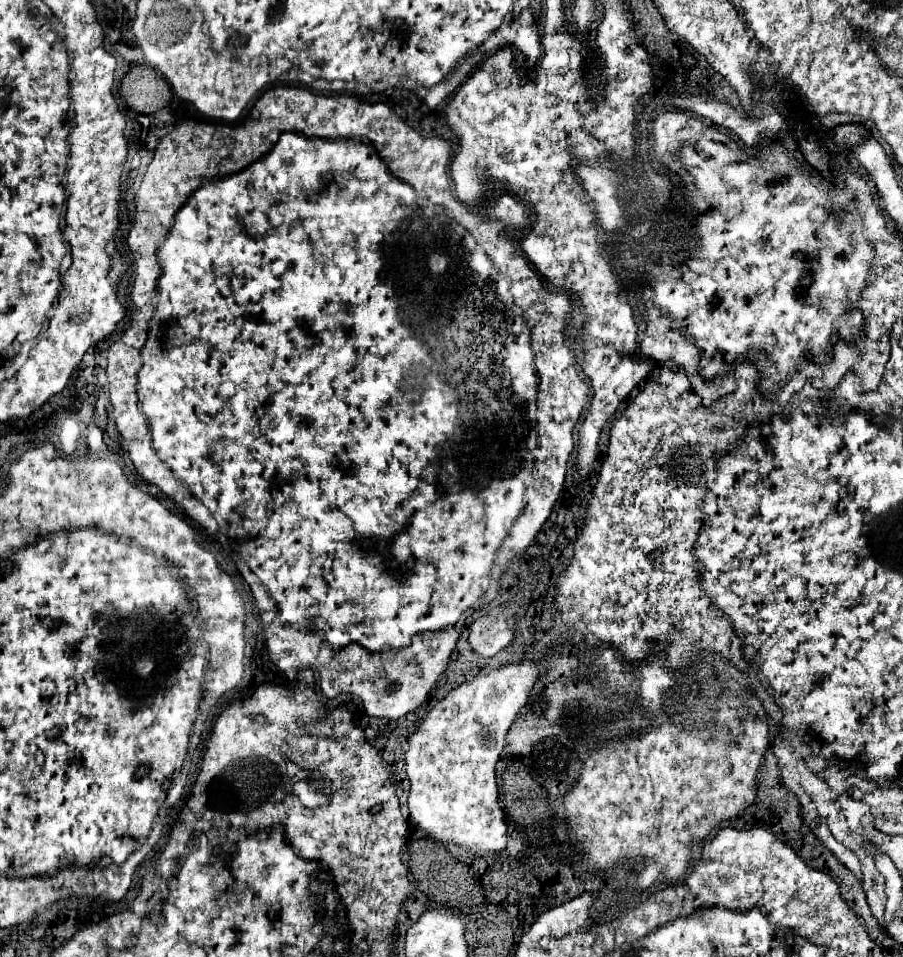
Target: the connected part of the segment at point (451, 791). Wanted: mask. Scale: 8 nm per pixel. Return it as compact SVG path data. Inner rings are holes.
M521 658L517 664L507 664L489 674L475 676L469 682L453 688L443 700L439 700L425 722L409 738L409 750L405 758L409 778L409 816L411 822L421 826L435 842L461 846L475 856L489 856L507 848L507 824L499 803L496 766L505 746L505 734L519 710L525 706L529 692L543 674L543 668L535 666L533 660Z

